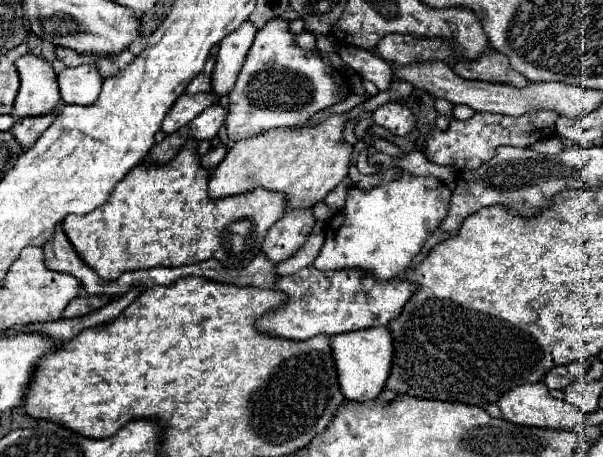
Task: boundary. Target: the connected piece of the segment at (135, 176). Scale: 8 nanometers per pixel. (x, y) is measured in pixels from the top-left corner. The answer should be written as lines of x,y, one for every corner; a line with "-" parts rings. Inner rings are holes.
189,140
183,150
163,166
145,166
139,164
133,168
109,194
109,200
85,216
69,214
63,220
63,232
73,244
85,264
95,270
103,280
117,280
123,272
149,270
153,266
183,266
203,260
221,260
221,266
227,270
245,268
259,252
267,230
283,216
285,200
275,192
263,192
263,188
253,190
251,194
241,194
233,198
209,200
207,196
207,178
209,172
201,166
199,156
195,154
197,142

